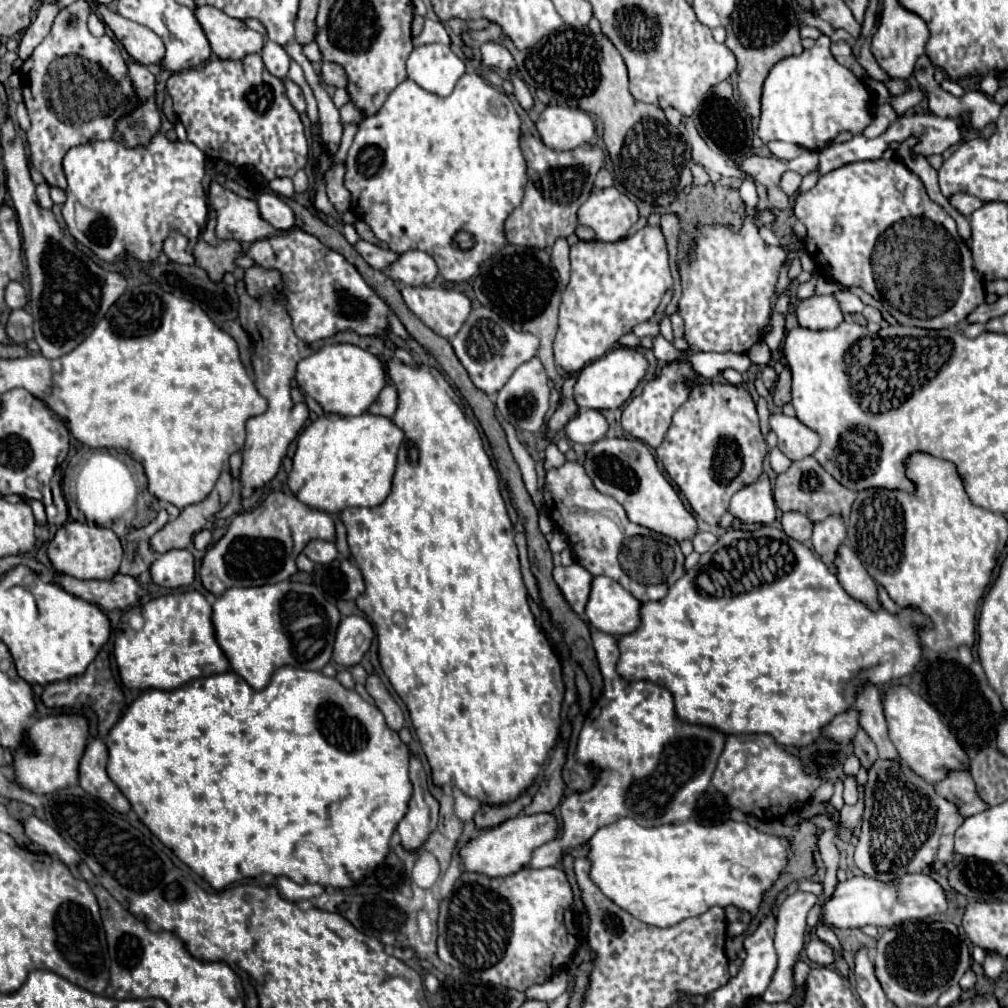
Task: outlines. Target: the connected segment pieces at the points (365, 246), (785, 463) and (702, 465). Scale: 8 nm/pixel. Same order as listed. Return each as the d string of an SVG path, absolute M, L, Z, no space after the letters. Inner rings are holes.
M362 239L358 241L356 251L364 257L364 261L366 261L370 267L380 269L380 271L388 269L388 267L400 257L400 255L396 255L396 253L390 251L390 249L380 249L378 245L368 243L368 241L362 241Z
M772 449L770 455L768 455L768 459L770 459L770 465L772 465L772 469L774 469L776 473L786 471L786 469L790 467L790 463L792 463L788 457L784 457L784 455L780 453L780 449Z
M720 381L698 383L688 401L674 413L664 443L656 449L670 479L688 499L692 511L708 525L716 527L730 497L750 485L762 473L768 445L760 433L756 405L744 385Z

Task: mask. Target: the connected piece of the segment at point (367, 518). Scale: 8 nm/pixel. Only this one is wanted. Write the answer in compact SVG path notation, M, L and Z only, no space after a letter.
M400 361L388 363L388 375L398 389L398 409L392 421L406 433L406 439L398 453L396 475L390 495L372 509L350 507L340 513L346 531L350 553L354 555L366 583L366 591L356 599L358 609L374 623L378 635L378 655L382 669L408 707L415 735L428 757L432 769L432 781L436 787L458 787L464 795L474 797L488 805L504 805L518 799L530 785L534 785L540 769L548 761L550 751L556 745L560 733L560 705L564 699L562 665L554 655L546 635L536 625L534 613L528 607L528 591L520 573L518 549L514 545L514 527L508 519L504 499L500 495L498 475L482 447L480 433L474 423L470 423L462 411L462 403L450 383L434 367L408 367Z

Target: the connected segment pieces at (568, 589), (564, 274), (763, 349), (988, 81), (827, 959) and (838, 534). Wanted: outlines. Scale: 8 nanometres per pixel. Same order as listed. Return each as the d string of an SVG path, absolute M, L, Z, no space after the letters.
M572 563L568 567L558 565L554 569L554 579L558 587L562 589L566 601L572 605L572 609L580 617L584 617L584 607L590 597L590 585L592 585L594 575L588 573L580 563Z
M558 239L554 243L550 257L552 257L552 263L556 265L556 269L560 273L562 283L566 285L568 283L568 275L570 275L570 261L568 261L568 243L566 243L566 239Z
M758 341L756 345L752 345L752 347L748 349L748 357L750 357L750 361L752 361L754 365L764 367L764 365L770 361L770 349L768 349L768 345L766 345L764 341Z
M984 75L982 77L982 81L980 81L980 91L984 93L984 95L988 95L988 97L992 97L996 91L998 91L998 79L996 79L996 75Z
M812 939L808 945L806 945L806 955L810 961L818 963L818 965L832 965L834 963L834 949L830 945L826 945L824 941L820 939Z
M830 515L824 521L818 521L814 525L812 533L812 547L820 555L820 559L836 573L836 567L832 565L832 557L836 555L836 549L846 539L846 523L838 515Z

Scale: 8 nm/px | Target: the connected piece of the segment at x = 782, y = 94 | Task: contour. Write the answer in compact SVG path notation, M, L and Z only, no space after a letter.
M822 35L816 39L814 47L804 49L802 55L798 57L786 57L774 65L770 75L764 81L764 93L762 93L762 115L758 123L758 137L768 143L768 141L786 141L786 143L796 143L804 149L810 151L820 151L824 149L830 141L836 139L838 133L850 131L854 135L862 133L866 125L870 125L872 113L870 113L870 93L864 87L864 83L846 67L842 67L830 53L830 39Z

